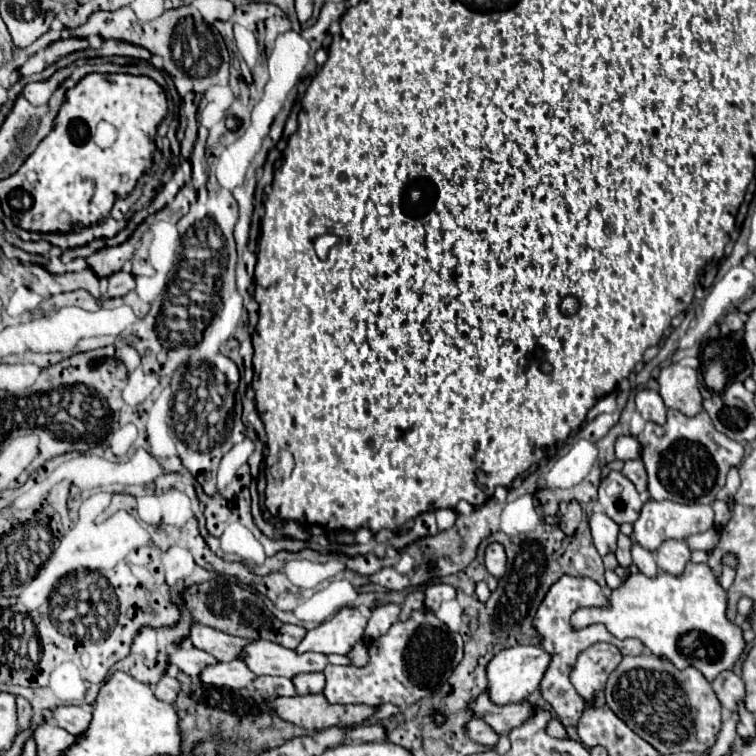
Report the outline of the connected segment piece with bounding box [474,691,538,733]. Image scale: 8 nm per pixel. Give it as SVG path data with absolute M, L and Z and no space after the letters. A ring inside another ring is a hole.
M484 691L476 701L474 701L474 715L484 719L494 727L498 733L508 733L514 727L520 727L524 721L534 717L536 705L532 703L510 703L510 705L496 705L492 703L490 695Z

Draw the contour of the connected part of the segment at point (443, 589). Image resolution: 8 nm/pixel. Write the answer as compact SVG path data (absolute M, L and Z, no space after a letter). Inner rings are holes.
M436 583L436 585L430 585L426 589L426 605L432 611L438 611L442 601L448 601L454 597L456 597L456 589L452 585L446 585L446 583Z

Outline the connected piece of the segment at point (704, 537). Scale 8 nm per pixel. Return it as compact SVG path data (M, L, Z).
M710 529L710 531L706 531L706 533L690 535L690 537L686 539L686 543L688 543L688 547L690 547L692 551L700 549L700 551L710 553L710 551L712 551L712 549L718 545L718 539L720 539L718 531L716 531L716 529Z

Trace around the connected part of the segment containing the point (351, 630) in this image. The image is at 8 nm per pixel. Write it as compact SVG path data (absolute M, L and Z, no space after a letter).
M354 607L340 609L332 619L322 625L310 629L302 643L298 645L298 653L316 651L316 653L340 653L346 655L364 635L368 619Z

